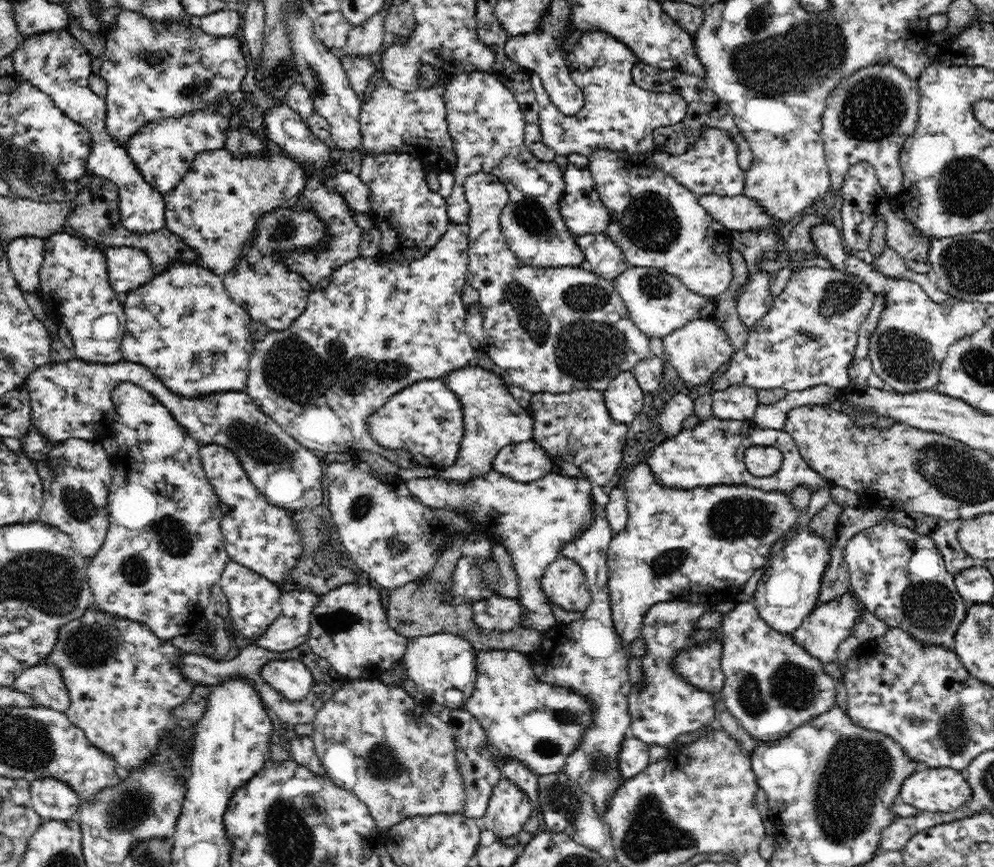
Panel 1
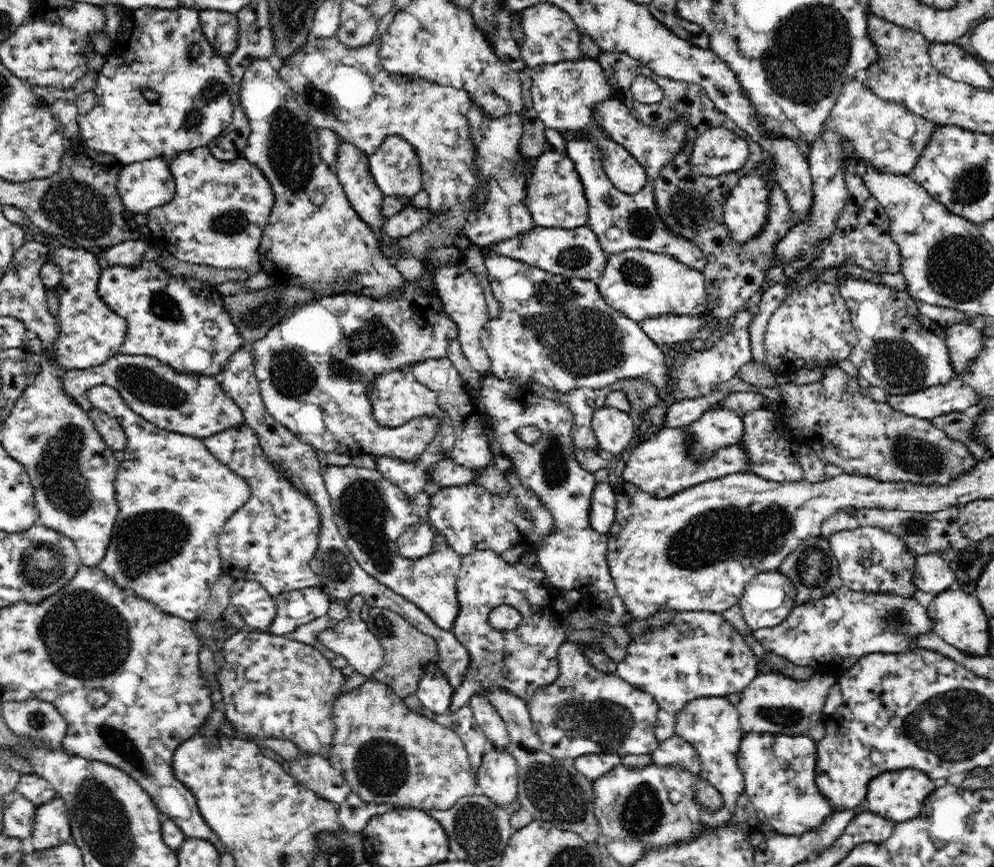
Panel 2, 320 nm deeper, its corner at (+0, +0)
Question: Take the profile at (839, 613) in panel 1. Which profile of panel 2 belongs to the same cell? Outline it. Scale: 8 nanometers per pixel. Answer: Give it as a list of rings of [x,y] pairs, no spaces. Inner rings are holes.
[[[842,585],[824,598],[796,605],[780,624],[769,629],[753,629],[752,631],[754,638],[766,651],[783,656],[798,666],[810,666],[815,674],[826,674],[838,679],[865,654],[900,654],[900,652],[916,648],[914,640],[918,636],[932,632],[933,624],[926,608],[914,597],[900,597],[890,593],[867,593]]]

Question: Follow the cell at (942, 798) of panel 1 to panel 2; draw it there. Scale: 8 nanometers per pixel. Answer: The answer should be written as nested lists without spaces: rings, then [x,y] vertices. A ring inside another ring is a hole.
[[[912,768],[888,771],[879,774],[868,786],[865,796],[867,811],[896,823],[916,818],[922,810],[924,801],[936,790],[933,779],[921,770]]]

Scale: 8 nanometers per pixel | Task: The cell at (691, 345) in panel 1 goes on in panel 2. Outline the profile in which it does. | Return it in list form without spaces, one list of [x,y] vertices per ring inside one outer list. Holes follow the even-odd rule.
[[[666,314],[662,318],[650,318],[637,323],[654,342],[665,348],[673,343],[689,342],[706,324],[708,315],[694,317]]]

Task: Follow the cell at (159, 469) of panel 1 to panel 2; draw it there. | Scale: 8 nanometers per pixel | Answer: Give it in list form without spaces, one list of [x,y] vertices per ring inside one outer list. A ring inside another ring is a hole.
[[[106,384],[94,386],[94,388],[88,391],[88,399],[90,399],[90,402],[95,408],[114,417],[114,420],[121,424],[127,438],[126,448],[123,450],[125,457],[120,463],[120,468],[118,469],[115,480],[116,500],[119,508],[118,515],[115,519],[113,535],[108,550],[106,550],[102,562],[99,562],[98,569],[106,573],[106,577],[110,577],[110,580],[114,581],[114,584],[118,585],[118,588],[129,590],[142,600],[154,604],[154,606],[162,610],[162,613],[166,613],[172,617],[180,617],[190,622],[195,621],[201,618],[201,615],[206,611],[206,602],[208,602],[208,598],[210,598],[210,589],[214,586],[214,582],[218,580],[218,576],[222,573],[219,536],[222,534],[224,525],[226,521],[230,519],[230,516],[232,516],[234,512],[237,512],[243,504],[248,502],[251,495],[250,487],[246,484],[244,478],[238,476],[238,474],[230,470],[228,466],[218,462],[214,456],[212,456],[212,453],[206,448],[203,439],[162,430],[161,427],[159,428],[154,423],[148,422],[145,418],[142,418],[142,415],[136,414],[133,411],[132,407],[122,398],[122,395],[117,390],[114,390],[114,387]]]

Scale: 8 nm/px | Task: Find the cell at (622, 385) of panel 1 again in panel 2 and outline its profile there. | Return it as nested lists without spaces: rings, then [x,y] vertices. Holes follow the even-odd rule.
[[[612,406],[595,408],[591,425],[596,435],[601,454],[618,456],[631,443],[635,443],[636,419],[630,412],[618,410]]]

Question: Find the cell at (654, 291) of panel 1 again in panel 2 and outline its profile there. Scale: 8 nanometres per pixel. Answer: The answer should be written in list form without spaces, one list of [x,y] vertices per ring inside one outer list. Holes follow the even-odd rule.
[[[634,249],[608,256],[604,273],[596,284],[609,306],[636,322],[662,318],[666,314],[694,317],[707,314],[703,272],[692,270],[666,254]]]

